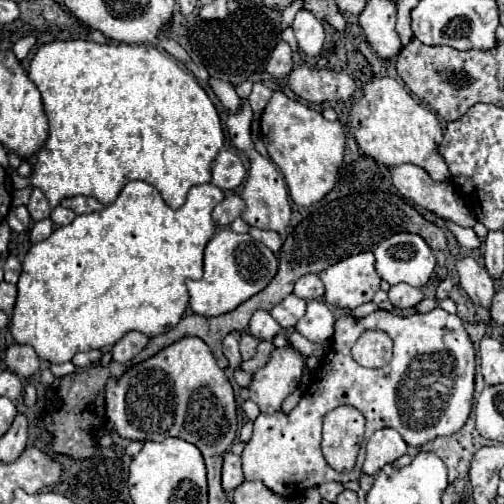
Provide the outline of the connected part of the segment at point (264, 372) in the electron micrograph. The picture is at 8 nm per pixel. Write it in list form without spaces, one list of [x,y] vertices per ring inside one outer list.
[[[291,345],[275,349],[269,363],[253,375],[249,385],[249,399],[259,405],[261,413],[279,411],[283,399],[299,385],[303,367],[305,357]]]

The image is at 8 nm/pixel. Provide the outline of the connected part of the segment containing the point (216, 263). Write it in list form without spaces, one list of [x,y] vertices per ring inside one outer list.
[[[229,227],[217,231],[207,247],[203,261],[203,277],[199,281],[187,281],[189,307],[203,317],[217,317],[233,311],[243,301],[263,291],[277,273],[277,259],[261,241],[255,241],[247,233],[233,233]]]

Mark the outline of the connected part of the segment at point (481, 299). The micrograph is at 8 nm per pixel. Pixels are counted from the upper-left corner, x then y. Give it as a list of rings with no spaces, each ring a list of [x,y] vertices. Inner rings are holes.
[[[465,257],[457,263],[457,271],[461,277],[461,289],[469,295],[469,299],[477,305],[483,305],[485,309],[491,309],[495,285],[487,269],[481,267],[473,257]]]

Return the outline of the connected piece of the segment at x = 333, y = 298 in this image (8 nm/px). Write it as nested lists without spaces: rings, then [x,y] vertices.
[[[365,251],[321,271],[319,277],[325,285],[325,303],[339,309],[355,309],[369,303],[381,283],[373,263],[373,253]]]

